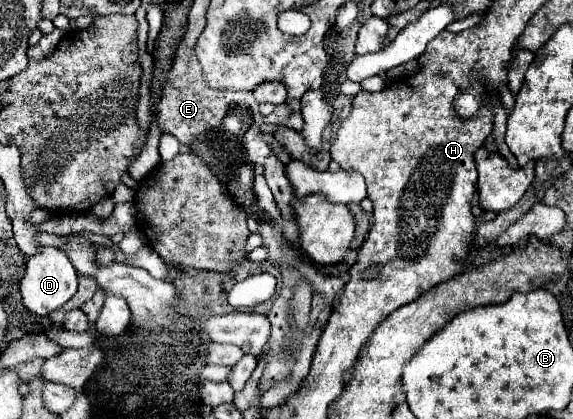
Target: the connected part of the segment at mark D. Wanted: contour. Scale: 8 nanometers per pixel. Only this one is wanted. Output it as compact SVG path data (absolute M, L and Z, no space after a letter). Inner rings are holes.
M40 247L36 255L32 255L26 263L26 273L20 281L22 303L36 315L48 315L62 307L78 289L78 275L72 267L68 255L56 247Z

